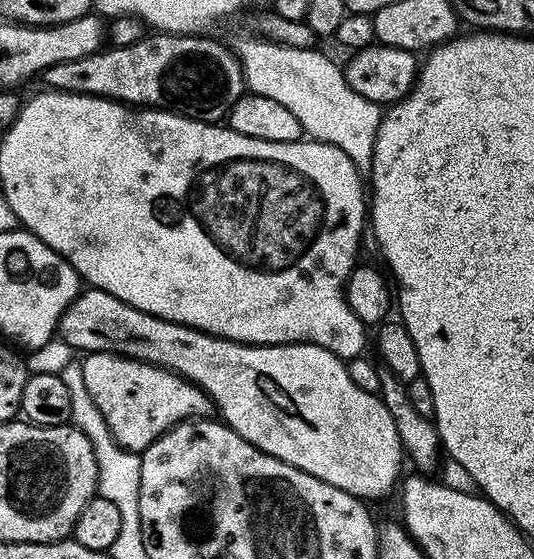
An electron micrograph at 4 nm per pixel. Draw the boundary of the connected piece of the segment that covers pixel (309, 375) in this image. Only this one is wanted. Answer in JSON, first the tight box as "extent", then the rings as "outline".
{"extent":[59,288,403,498],"outline":[[[92,288],[82,289],[67,312],[63,312],[59,338],[80,352],[121,354],[125,358],[138,358],[140,362],[174,370],[208,394],[220,421],[243,436],[243,440],[258,446],[264,454],[275,456],[356,498],[385,498],[392,490],[394,493],[402,477],[403,451],[391,412],[387,412],[378,395],[358,388],[355,380],[351,380],[348,365],[327,348],[315,346],[312,342],[259,346],[217,338],[193,326],[151,316],[111,296],[111,292]]]}

